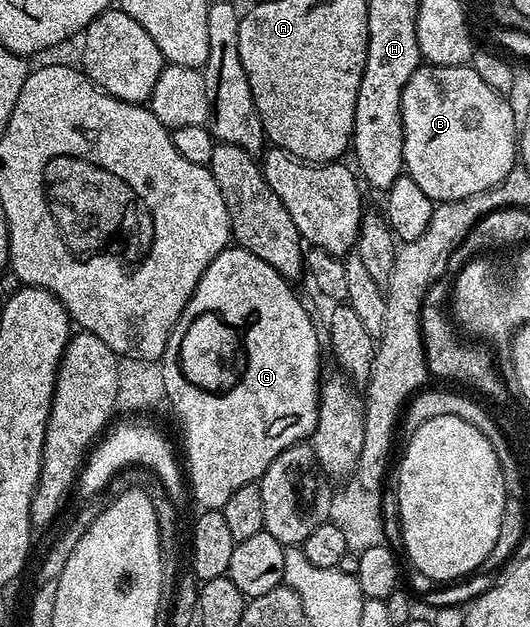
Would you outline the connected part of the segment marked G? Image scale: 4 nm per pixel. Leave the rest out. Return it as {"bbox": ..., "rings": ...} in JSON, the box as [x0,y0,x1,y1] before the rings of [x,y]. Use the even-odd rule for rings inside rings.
{"bbox":[161,245,321,509],"rings":[[[229,245],[205,269],[201,281],[197,281],[197,289],[193,289],[193,297],[185,305],[181,317],[173,325],[169,341],[165,345],[165,353],[161,360],[161,366],[165,379],[166,402],[175,410],[179,423],[183,426],[183,447],[187,450],[187,463],[185,461],[185,475],[189,480],[189,495],[195,499],[203,509],[222,509],[225,501],[241,489],[241,485],[254,483],[263,476],[265,469],[273,465],[273,461],[285,449],[289,449],[294,443],[302,443],[310,440],[315,432],[317,417],[319,416],[319,388],[321,386],[321,374],[319,375],[319,335],[303,308],[303,303],[291,292],[292,284],[280,277],[277,269],[273,269],[261,257],[253,257],[244,247]]]}

